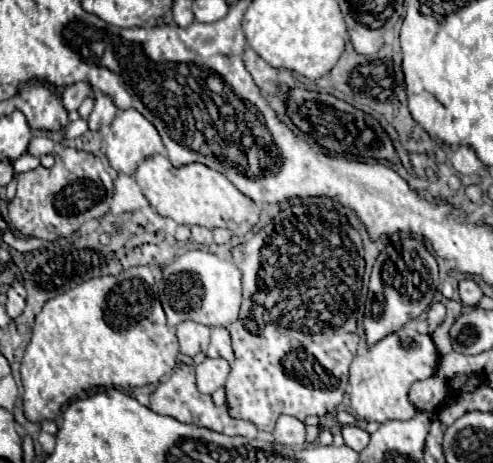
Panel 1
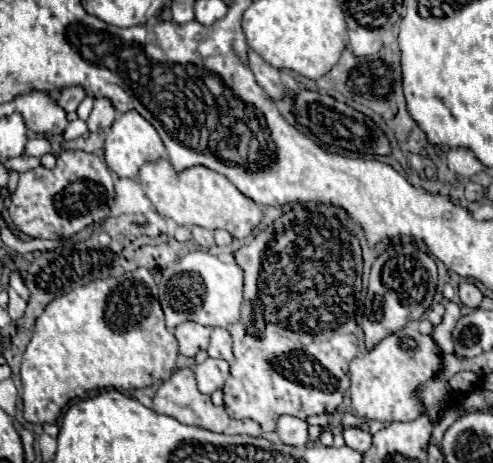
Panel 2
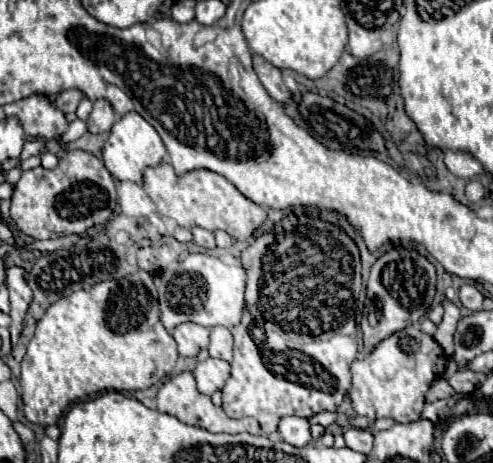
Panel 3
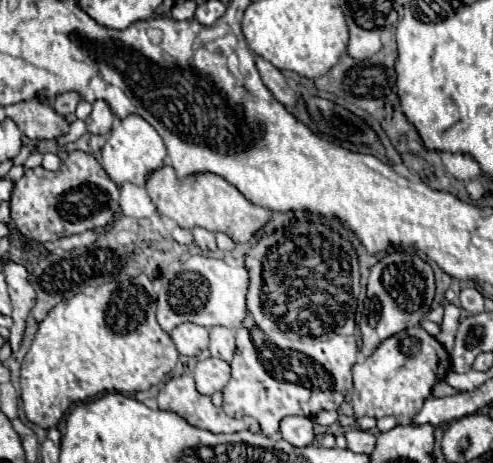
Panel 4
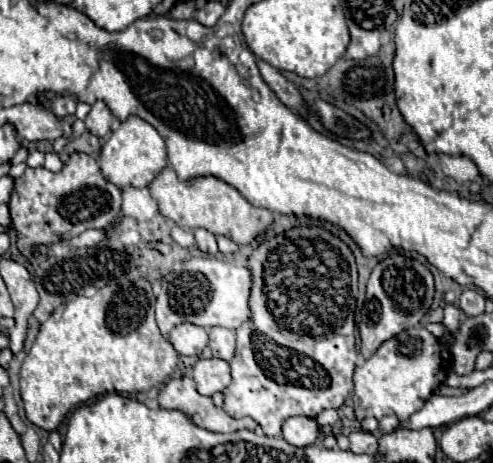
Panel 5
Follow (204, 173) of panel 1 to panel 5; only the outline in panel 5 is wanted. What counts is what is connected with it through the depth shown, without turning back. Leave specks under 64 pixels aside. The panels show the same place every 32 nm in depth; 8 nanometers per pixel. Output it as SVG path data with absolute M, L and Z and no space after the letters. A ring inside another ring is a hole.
M164 168L152 180L148 190L150 190L152 198L158 202L160 212L166 218L174 220L180 228L186 228L186 230L204 228L216 236L226 236L240 246L250 244L254 238L264 234L268 230L268 226L274 222L274 214L270 210L254 208L236 188L232 188L230 184L226 184L214 176L194 178L190 182L180 182L176 178L174 170Z

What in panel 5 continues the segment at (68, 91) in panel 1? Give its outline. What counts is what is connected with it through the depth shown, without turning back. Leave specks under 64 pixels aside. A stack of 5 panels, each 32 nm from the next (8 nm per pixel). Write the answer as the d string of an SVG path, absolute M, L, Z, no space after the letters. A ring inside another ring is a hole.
M68 96L56 98L56 100L52 102L52 106L50 106L50 112L56 114L56 116L60 116L60 118L64 118L64 116L68 116L68 114L74 114L74 110L76 110L76 100L72 100L72 98L68 98Z

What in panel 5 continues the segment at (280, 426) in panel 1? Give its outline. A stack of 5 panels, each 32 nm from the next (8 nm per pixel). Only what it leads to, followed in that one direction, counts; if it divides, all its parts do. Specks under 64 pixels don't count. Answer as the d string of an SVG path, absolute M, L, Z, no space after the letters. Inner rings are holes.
M308 416L288 418L282 426L282 436L292 446L312 446L318 438L318 422Z

